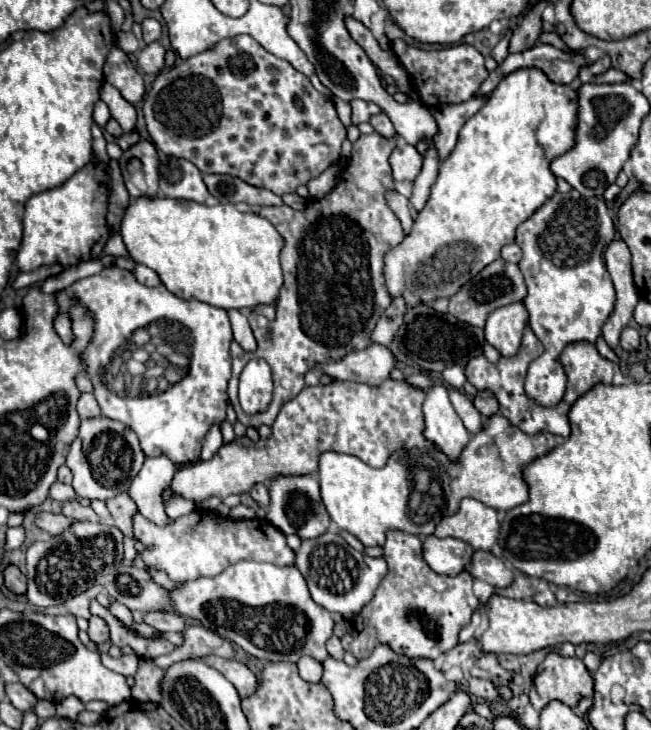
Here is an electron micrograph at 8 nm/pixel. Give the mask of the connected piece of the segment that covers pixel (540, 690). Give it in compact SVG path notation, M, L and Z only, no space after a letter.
M551 652L539 666L533 684L537 692L533 688L529 698L537 710L547 704L545 700L561 700L573 708L581 698L593 698L595 680L581 658Z

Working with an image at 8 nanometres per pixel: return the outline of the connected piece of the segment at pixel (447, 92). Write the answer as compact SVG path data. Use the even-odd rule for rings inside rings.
M393 40L393 52L405 66L409 78L413 78L415 90L421 92L425 106L447 106L469 100L489 76L483 54L469 44L455 44L441 50L421 50L407 46L403 40Z

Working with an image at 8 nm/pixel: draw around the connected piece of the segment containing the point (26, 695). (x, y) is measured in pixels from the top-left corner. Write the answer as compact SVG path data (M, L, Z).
M11 682L11 684L5 684L5 692L7 692L7 698L11 704L15 704L15 708L27 712L27 710L33 710L33 706L37 704L37 696L33 692L29 692L23 684L19 682Z

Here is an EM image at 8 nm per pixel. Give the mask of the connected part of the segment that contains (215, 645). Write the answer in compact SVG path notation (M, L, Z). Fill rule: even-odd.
M187 624L183 630L183 644L179 644L171 654L155 658L155 664L159 668L171 666L175 660L183 658L205 658L205 656L221 656L221 658L233 658L233 646L213 630L201 626L201 624Z

